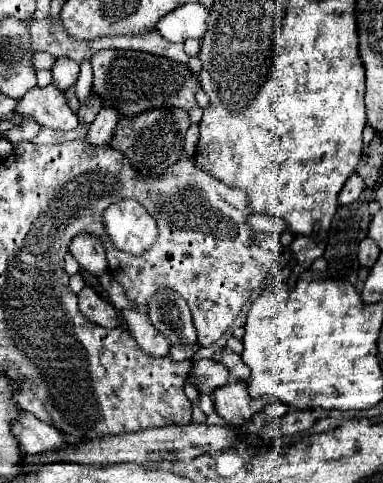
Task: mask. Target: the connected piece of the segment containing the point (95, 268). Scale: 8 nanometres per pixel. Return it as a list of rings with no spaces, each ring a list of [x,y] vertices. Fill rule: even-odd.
[[[88,233],[76,235],[70,245],[70,253],[74,255],[74,259],[80,263],[80,267],[84,271],[88,271],[96,277],[100,277],[108,269],[104,247],[102,247],[100,239],[94,235],[88,235]]]

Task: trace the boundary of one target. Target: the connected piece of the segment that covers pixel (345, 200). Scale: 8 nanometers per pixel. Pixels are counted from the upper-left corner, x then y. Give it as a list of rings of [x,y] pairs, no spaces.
[[[354,173],[354,175],[350,175],[350,179],[346,181],[346,185],[342,187],[340,197],[338,197],[340,205],[354,203],[354,201],[360,197],[360,193],[362,193],[362,191],[364,191],[364,179],[362,179],[362,177],[358,177],[356,173]]]

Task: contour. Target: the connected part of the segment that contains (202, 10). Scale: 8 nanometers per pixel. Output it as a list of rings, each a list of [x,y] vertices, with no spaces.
[[[188,3],[180,5],[174,11],[168,13],[168,17],[162,17],[156,25],[158,33],[166,37],[168,41],[182,43],[188,37],[202,39],[204,29],[208,25],[208,13],[210,9],[200,3]]]

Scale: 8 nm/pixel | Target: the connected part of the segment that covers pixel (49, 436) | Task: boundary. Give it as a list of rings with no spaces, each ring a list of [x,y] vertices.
[[[20,411],[18,419],[12,421],[12,435],[20,443],[22,453],[44,453],[66,445],[66,439],[58,429],[32,417],[28,411]]]

